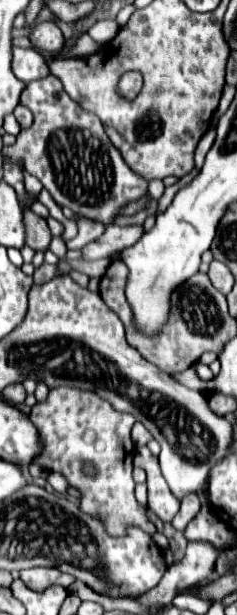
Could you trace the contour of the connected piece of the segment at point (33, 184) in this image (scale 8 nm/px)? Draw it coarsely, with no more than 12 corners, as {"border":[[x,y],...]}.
{"border":[[22,165],[24,185],[30,195],[38,195],[42,189],[42,183],[30,175]]}

